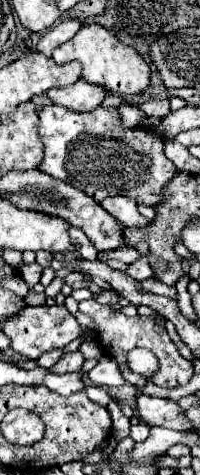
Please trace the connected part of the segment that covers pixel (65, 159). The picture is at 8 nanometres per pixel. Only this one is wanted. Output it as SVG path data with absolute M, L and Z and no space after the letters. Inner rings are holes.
M59 105L39 107L37 133L43 141L43 161L39 171L81 189L95 201L109 195L127 195L157 205L157 197L175 173L175 165L163 153L163 139L151 129L121 129L117 109L97 107L89 113L69 111Z

